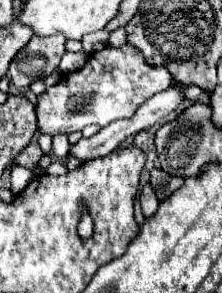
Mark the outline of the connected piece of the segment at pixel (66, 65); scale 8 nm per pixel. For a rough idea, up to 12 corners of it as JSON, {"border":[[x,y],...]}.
{"border":[[65,53],[59,69],[73,73],[81,69],[89,53]]}

